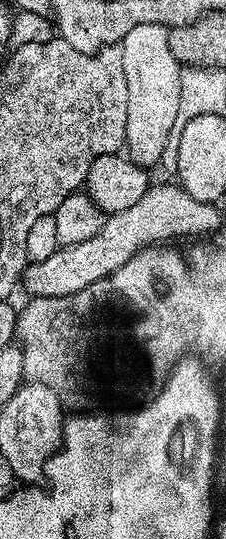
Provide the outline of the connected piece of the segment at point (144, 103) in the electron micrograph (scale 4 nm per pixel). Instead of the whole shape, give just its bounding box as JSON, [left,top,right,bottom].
[121,25,181,169]

